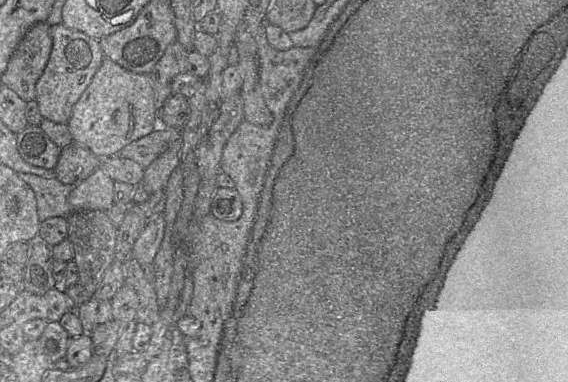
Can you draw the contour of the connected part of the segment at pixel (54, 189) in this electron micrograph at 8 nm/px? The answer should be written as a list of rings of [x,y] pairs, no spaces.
[[[29,173],[17,174],[35,194],[40,222],[51,217],[67,218],[73,212],[68,203],[68,196],[76,185],[63,184],[54,176],[44,178]]]

